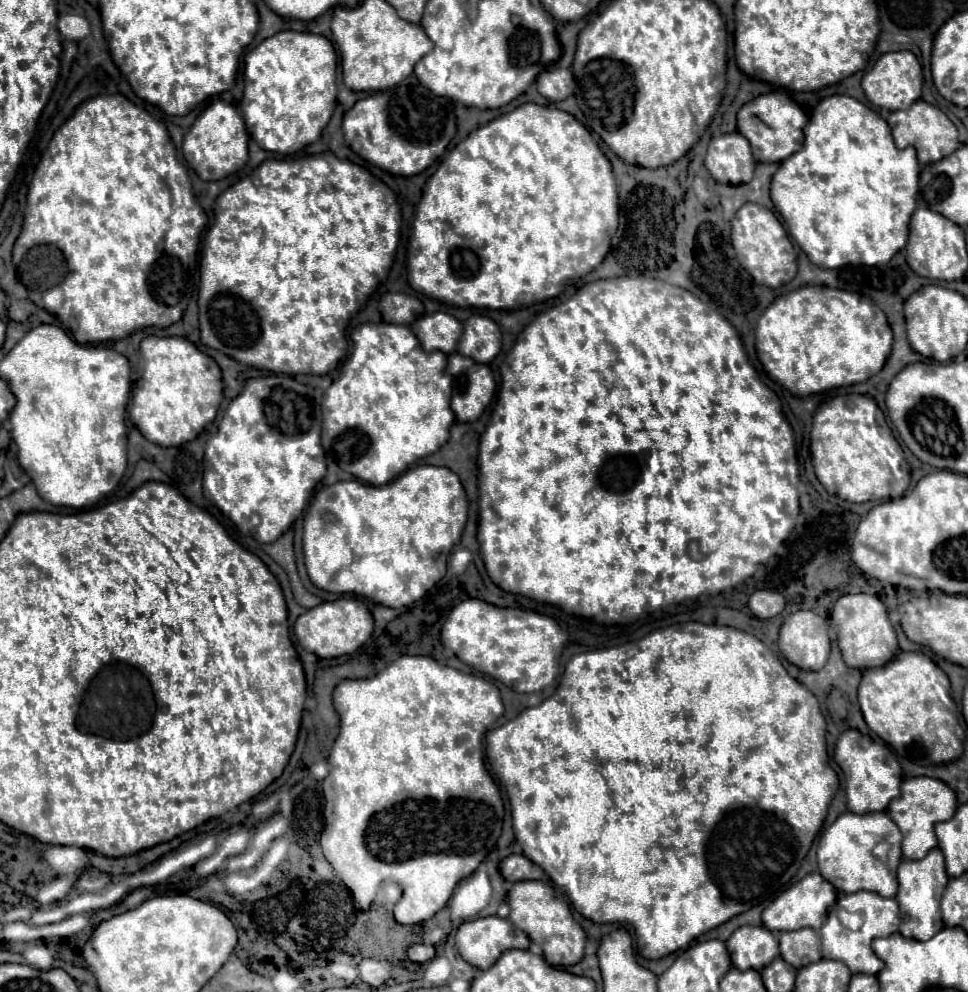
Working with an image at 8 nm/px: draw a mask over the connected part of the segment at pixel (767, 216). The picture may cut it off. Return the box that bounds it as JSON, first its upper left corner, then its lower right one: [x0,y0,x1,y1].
[732,203,796,289]

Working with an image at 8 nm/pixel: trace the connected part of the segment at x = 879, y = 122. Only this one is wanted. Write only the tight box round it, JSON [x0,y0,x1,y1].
[770,95,920,269]

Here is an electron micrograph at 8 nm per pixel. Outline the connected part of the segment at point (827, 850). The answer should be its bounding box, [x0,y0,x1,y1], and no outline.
[820,811,902,897]

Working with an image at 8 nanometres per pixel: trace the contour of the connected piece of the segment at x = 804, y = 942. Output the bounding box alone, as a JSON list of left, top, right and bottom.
[780,929,822,969]

